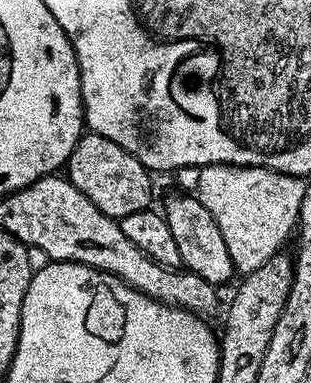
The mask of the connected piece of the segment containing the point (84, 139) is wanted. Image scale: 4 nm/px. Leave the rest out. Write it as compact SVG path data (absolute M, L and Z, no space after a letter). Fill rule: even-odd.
M92 132L82 133L67 163L67 177L99 212L120 220L131 212L150 209L153 198L153 182L150 171L131 152L119 148L115 140Z

